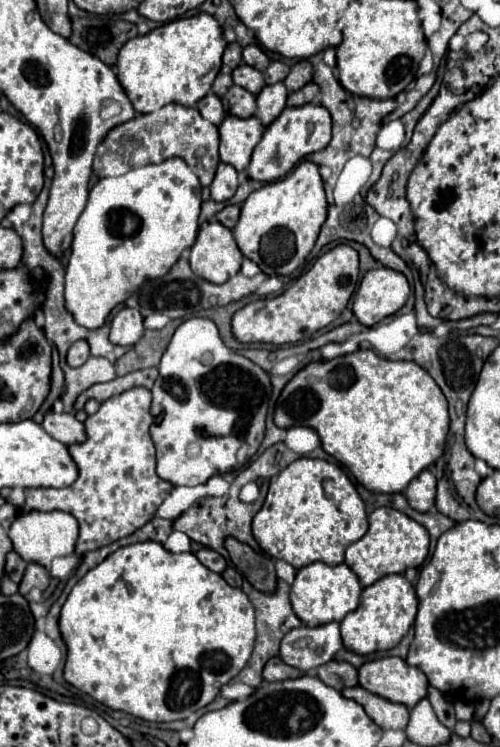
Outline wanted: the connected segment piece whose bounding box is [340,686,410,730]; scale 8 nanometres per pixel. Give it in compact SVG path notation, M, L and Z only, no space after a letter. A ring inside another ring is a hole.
M360 686L356 688L344 688L340 694L344 698L354 700L364 708L364 712L382 728L382 730L404 730L410 718L410 710L402 704L388 702L386 698L380 698Z

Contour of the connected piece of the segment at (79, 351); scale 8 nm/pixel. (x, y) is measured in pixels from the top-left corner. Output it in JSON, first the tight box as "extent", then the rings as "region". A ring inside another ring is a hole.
{"extent":[66,340,90,368],"region":[[[78,340],[78,342],[74,342],[74,344],[70,346],[68,356],[66,356],[66,362],[68,362],[68,366],[76,368],[76,366],[82,366],[82,364],[88,360],[88,356],[90,356],[88,344],[86,344],[84,340]]]}

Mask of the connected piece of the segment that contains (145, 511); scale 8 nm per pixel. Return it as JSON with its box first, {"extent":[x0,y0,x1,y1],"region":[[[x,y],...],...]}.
{"extent":[20,386,174,556],"region":[[[144,386],[104,400],[98,412],[90,414],[84,422],[86,440],[68,446],[68,452],[78,466],[76,482],[66,488],[26,488],[26,500],[20,506],[20,512],[70,512],[80,526],[76,542],[78,556],[130,536],[152,520],[174,486],[156,474],[154,444],[148,434],[150,426],[156,422],[150,414],[150,402],[152,392]]]}

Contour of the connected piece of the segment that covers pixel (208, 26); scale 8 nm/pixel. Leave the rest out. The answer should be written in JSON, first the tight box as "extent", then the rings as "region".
{"extent":[116,14,226,114],"region":[[[210,14],[178,18],[154,28],[146,36],[128,40],[118,54],[116,76],[140,114],[160,110],[166,104],[194,106],[206,96],[218,76],[226,46],[220,24]]]}

